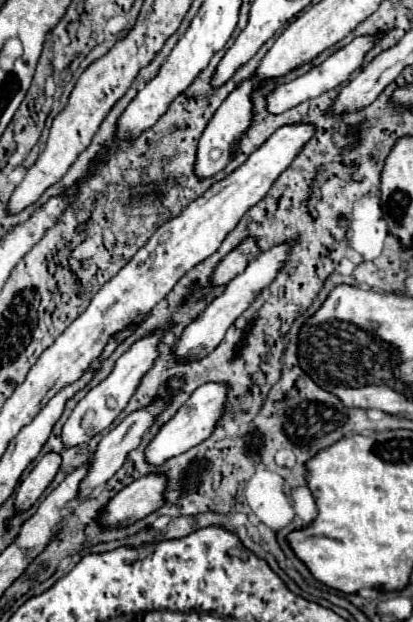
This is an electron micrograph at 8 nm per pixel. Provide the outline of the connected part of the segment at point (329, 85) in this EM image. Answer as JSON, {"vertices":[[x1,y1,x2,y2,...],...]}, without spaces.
{"vertices":[[356,37,352,43,348,43,346,47,338,49,332,57,328,57,322,65,312,67,306,75,296,77,294,81,290,81,290,83,286,83,286,85,280,85,280,87,274,89,274,91,270,93,270,97,268,97,268,111,272,111,272,113,288,111,288,109,296,107,298,103,302,103,302,101,306,101,306,99,312,99,312,97,318,97,318,95,322,95,322,93,326,93,326,91,338,87,340,83,348,81,348,79,362,67,362,59,364,59,364,55,368,53,368,49,372,49,372,43,374,43,372,37]]}

